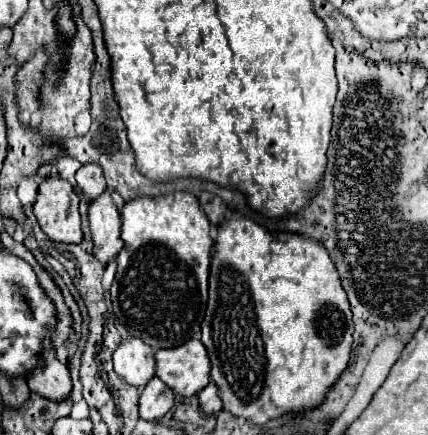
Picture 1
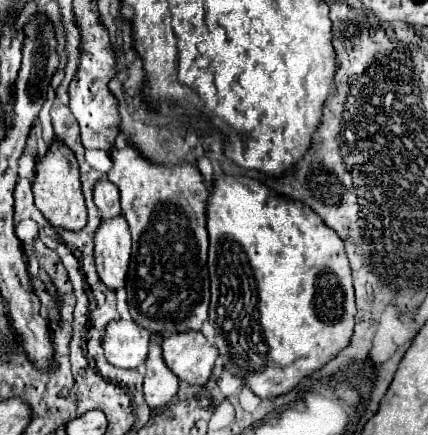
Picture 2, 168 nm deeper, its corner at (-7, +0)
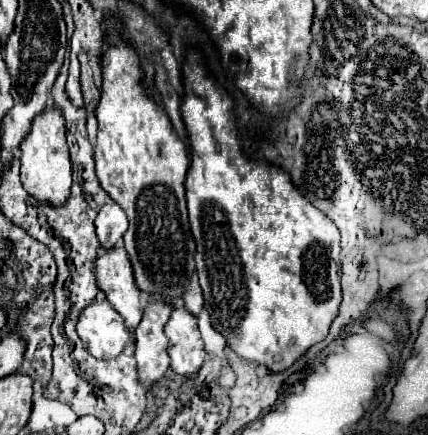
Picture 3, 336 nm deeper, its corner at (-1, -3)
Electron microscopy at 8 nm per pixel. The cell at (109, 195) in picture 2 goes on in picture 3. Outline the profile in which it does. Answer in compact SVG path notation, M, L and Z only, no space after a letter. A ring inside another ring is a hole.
M108 201L106 205L102 205L102 209L96 215L96 235L104 249L120 245L126 227L128 227L128 219L118 203Z

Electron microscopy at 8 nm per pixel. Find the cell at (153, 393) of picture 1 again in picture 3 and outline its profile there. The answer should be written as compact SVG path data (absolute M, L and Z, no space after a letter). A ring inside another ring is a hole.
M150 299L150 307L146 309L140 325L136 327L136 361L138 361L138 381L146 387L152 387L156 381L160 381L164 377L164 373L168 371L170 363L168 363L168 339L164 335L164 325L170 319L170 307L166 307L166 303L158 303L158 299Z

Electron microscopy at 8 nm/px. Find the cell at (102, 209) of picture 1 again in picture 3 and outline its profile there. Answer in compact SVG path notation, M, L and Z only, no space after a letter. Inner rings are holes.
M122 245L112 247L94 259L96 285L102 289L110 305L124 317L128 331L132 331L140 319L140 295L134 289L132 267Z

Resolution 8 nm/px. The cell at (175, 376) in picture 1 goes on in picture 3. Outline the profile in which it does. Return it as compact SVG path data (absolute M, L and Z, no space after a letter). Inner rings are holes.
M178 307L178 311L172 311L172 317L166 323L164 331L170 339L168 355L172 371L178 375L198 373L200 365L204 363L206 351L196 317L190 315L184 307Z

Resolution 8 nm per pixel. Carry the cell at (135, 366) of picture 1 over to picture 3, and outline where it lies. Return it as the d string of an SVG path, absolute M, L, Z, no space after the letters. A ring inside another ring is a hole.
M102 297L86 307L86 311L82 311L76 331L84 341L86 349L96 359L120 357L132 337L124 325L124 319Z

